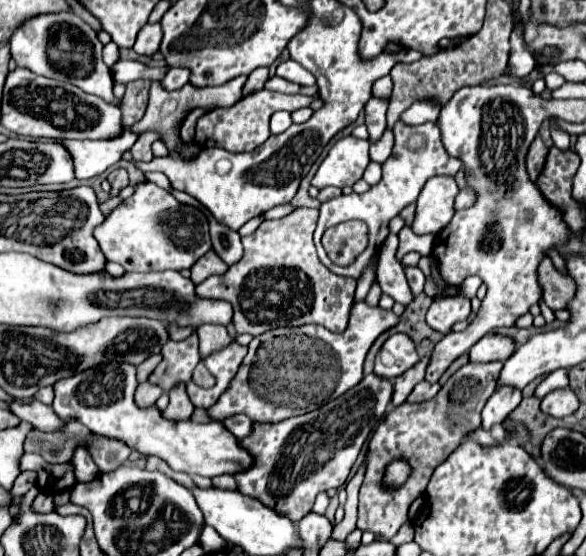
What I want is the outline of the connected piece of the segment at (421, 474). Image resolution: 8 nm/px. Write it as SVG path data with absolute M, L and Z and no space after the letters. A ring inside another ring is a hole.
M468 362L450 376L450 380L432 400L418 404L404 402L382 418L368 442L368 450L364 456L366 472L358 496L360 504L356 524L362 532L370 530L374 534L380 534L384 540L390 540L398 532L398 528L408 522L408 506L424 494L434 468L442 464L476 428L480 428L480 412L496 388L502 366L502 362ZM398 458L406 460L412 472L402 486L386 488L386 466Z

